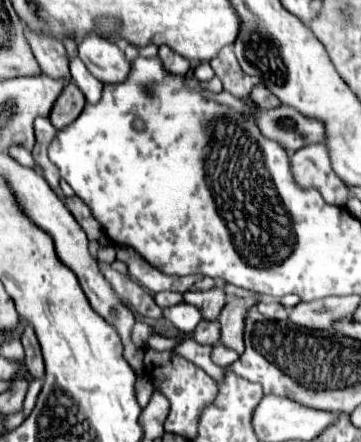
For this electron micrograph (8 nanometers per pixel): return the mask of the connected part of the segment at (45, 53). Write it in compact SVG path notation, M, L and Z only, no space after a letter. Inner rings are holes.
M26 28L26 38L32 46L32 52L42 68L42 72L50 78L60 78L64 82L70 82L70 70L68 70L68 54L64 50L64 44L60 40L30 32Z

